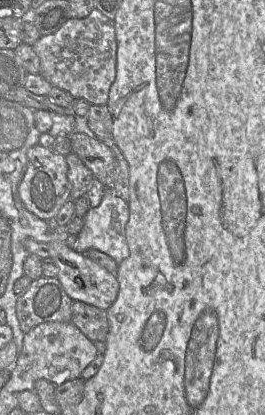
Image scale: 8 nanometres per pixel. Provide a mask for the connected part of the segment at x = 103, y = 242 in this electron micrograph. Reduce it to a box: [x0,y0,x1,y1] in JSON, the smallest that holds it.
[73,188,130,264]

